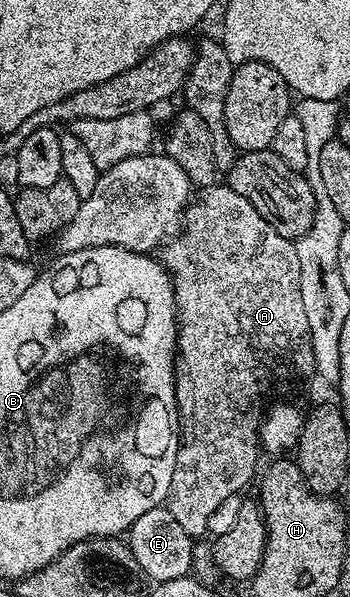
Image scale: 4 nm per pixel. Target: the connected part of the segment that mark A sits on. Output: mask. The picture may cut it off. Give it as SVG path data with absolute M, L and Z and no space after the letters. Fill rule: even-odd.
M215 184L208 186L199 194L202 195L198 199L195 197L184 210L180 223L180 233L171 237L160 250L160 261L173 283L174 313L178 324L178 340L174 359L174 400L178 404L178 420L180 423L176 468L172 472L170 495L166 497L165 505L172 512L172 516L176 516L180 528L184 528L184 532L188 532L190 537L195 540L201 539L200 536L205 532L210 517L233 494L240 493L249 484L250 477L252 477L252 482L256 471L259 469L260 427L264 421L262 401L277 386L292 381L297 374L302 374L305 370L309 371L314 365L307 315L304 313L304 305L301 300L300 264L297 262L295 243L291 239L280 236L280 232L276 232L276 228L272 228L268 224L268 220L264 220L264 216L260 216L260 212L256 212L256 208L252 208L252 204L248 204L247 199L237 194L235 190L231 190L229 185Z

